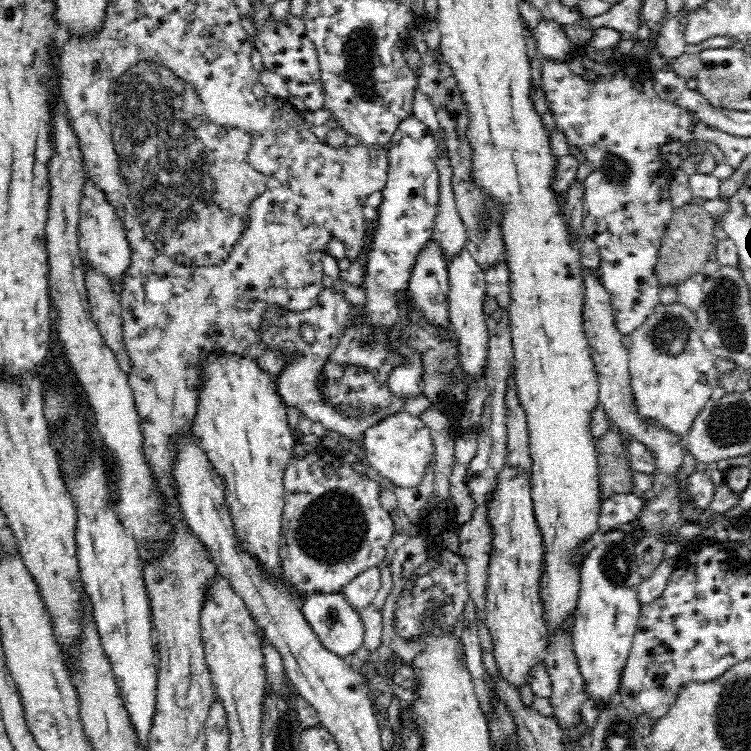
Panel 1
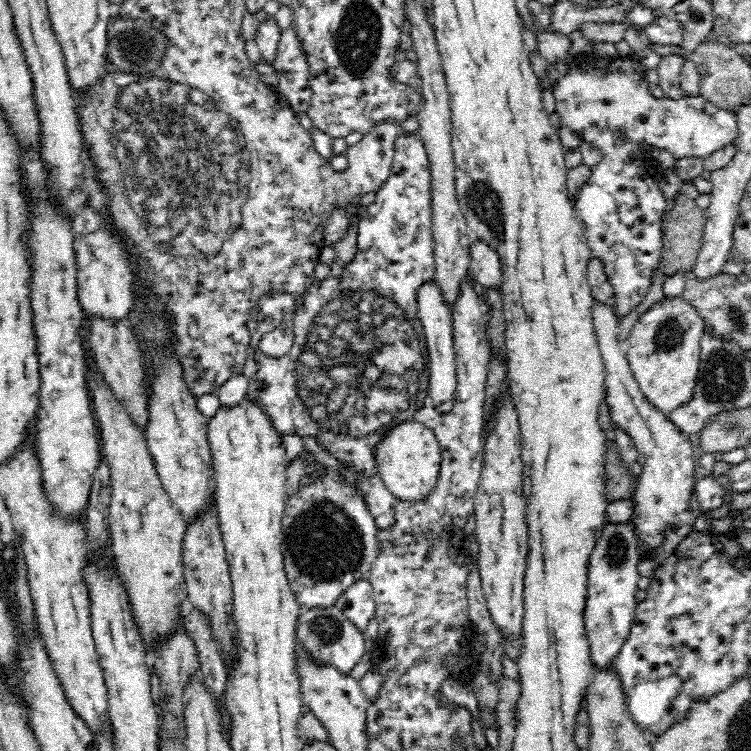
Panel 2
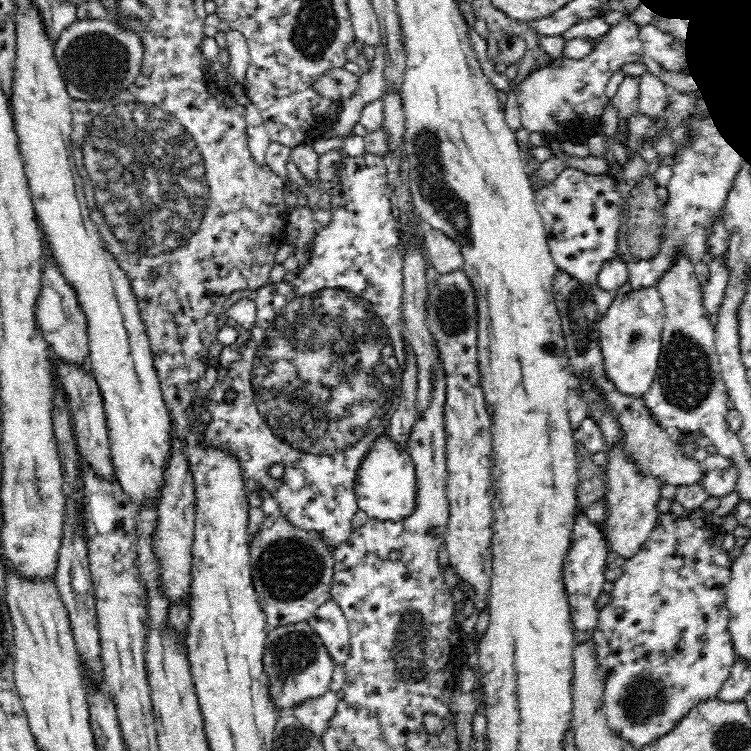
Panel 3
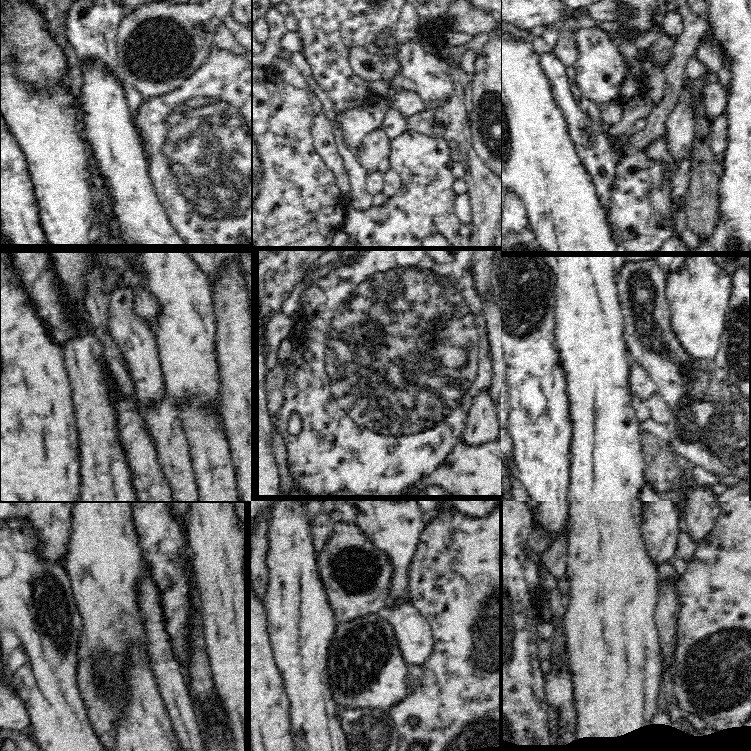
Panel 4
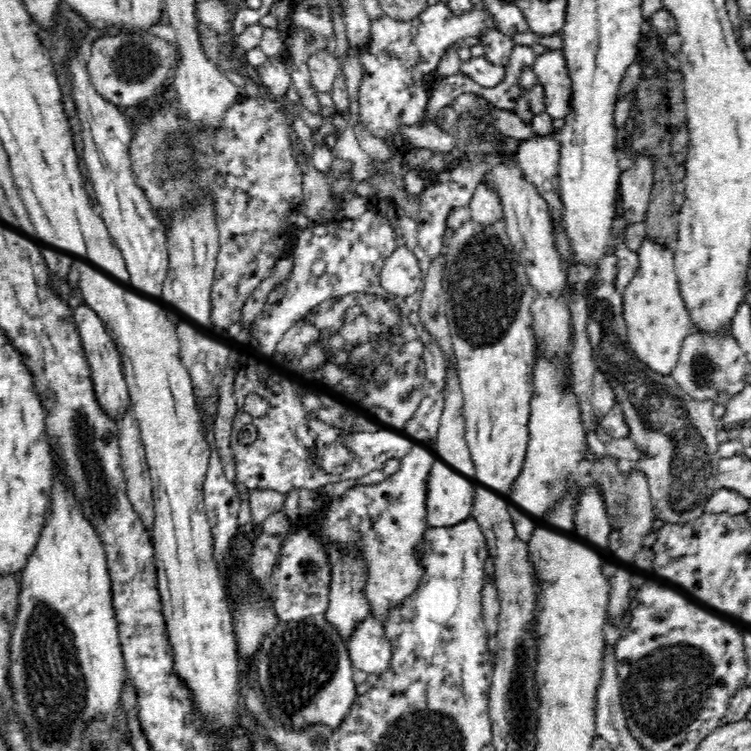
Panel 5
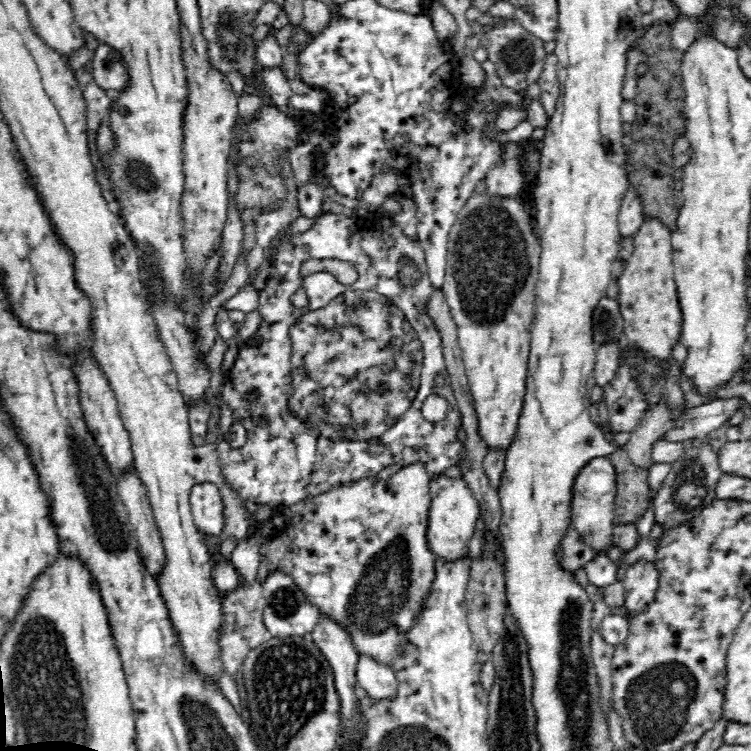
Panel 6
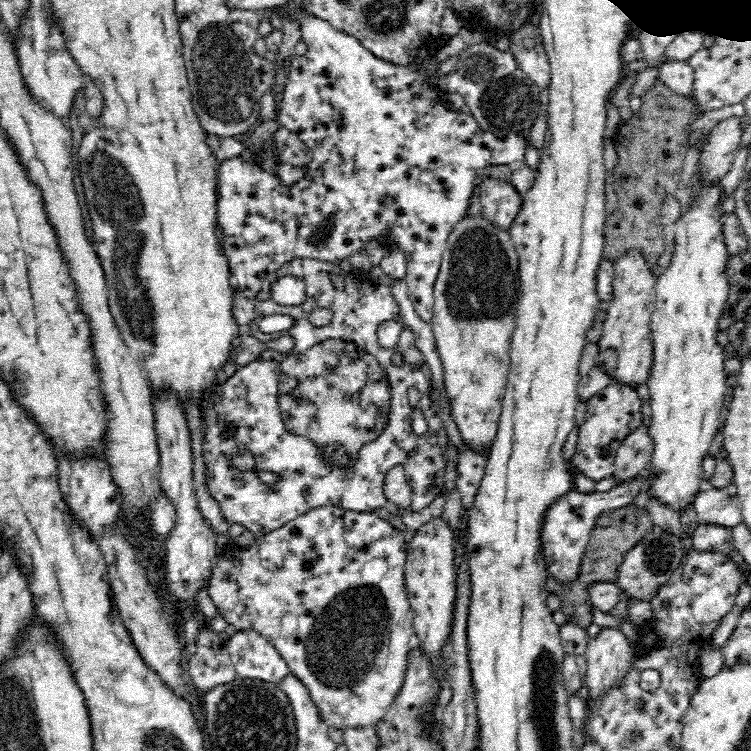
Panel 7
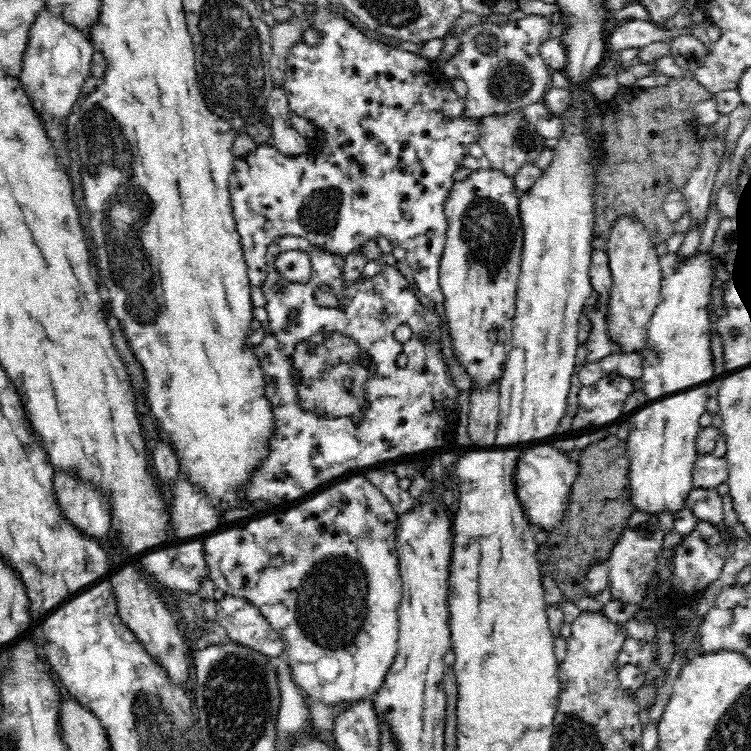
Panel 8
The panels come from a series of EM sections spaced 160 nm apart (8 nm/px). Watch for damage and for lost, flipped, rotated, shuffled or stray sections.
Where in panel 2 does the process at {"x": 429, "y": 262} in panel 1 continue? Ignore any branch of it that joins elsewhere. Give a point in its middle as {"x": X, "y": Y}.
{"x": 434, "y": 312}

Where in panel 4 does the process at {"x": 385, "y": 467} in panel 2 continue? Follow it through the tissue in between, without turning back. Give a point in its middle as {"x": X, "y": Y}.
{"x": 479, "y": 474}

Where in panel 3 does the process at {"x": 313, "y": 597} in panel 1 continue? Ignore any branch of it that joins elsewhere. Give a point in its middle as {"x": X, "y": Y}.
{"x": 299, "y": 666}

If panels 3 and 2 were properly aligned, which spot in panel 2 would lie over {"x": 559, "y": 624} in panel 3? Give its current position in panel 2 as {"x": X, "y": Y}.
{"x": 585, "y": 622}

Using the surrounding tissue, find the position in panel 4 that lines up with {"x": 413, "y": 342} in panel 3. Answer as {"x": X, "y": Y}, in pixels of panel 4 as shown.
{"x": 491, "y": 318}

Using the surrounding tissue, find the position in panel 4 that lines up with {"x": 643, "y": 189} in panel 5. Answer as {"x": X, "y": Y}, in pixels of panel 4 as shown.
{"x": 674, "y": 163}

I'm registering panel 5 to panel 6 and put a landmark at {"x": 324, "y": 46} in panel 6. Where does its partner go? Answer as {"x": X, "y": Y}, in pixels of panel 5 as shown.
{"x": 321, "y": 51}

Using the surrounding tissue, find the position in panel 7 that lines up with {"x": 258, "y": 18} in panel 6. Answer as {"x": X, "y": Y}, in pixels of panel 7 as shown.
{"x": 250, "y": 52}

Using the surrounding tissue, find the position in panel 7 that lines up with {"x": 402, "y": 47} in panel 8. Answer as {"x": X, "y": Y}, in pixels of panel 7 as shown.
{"x": 397, "y": 74}

